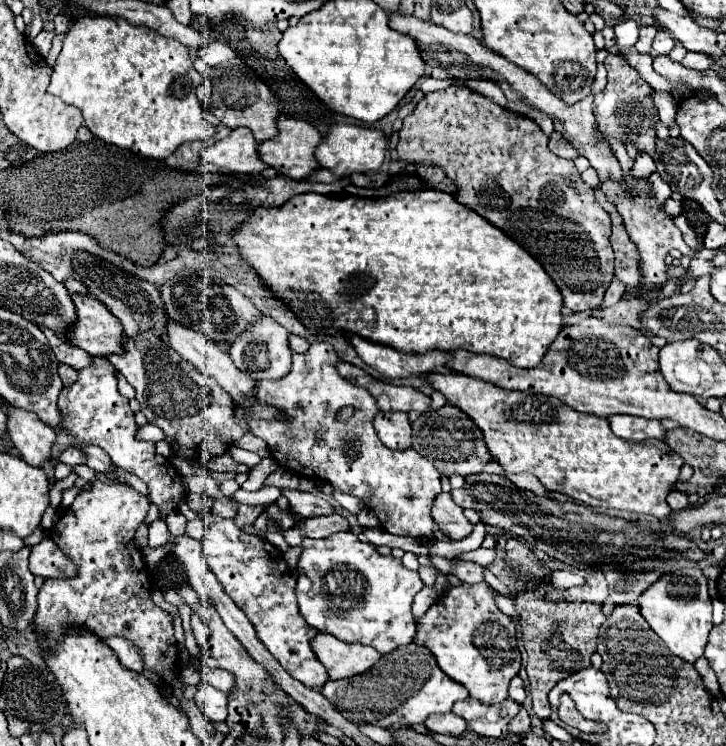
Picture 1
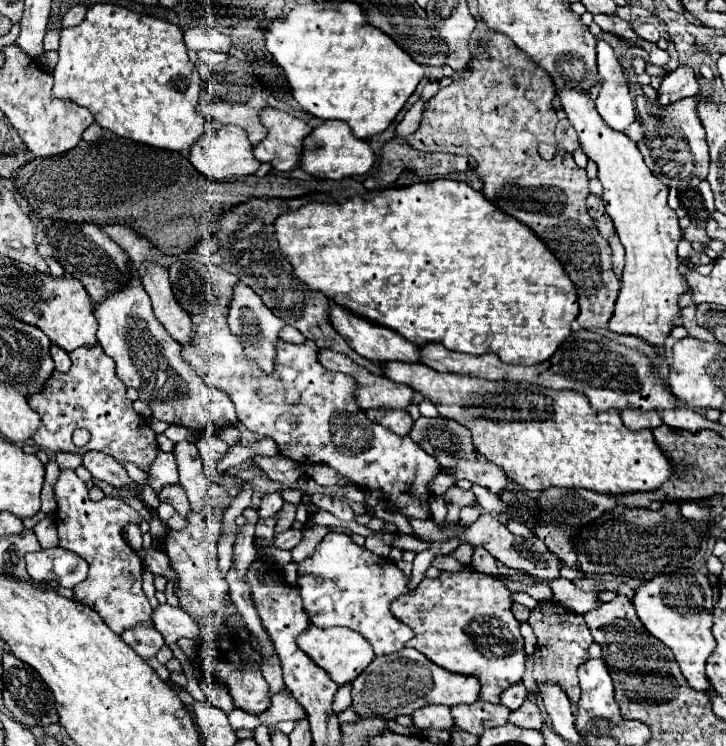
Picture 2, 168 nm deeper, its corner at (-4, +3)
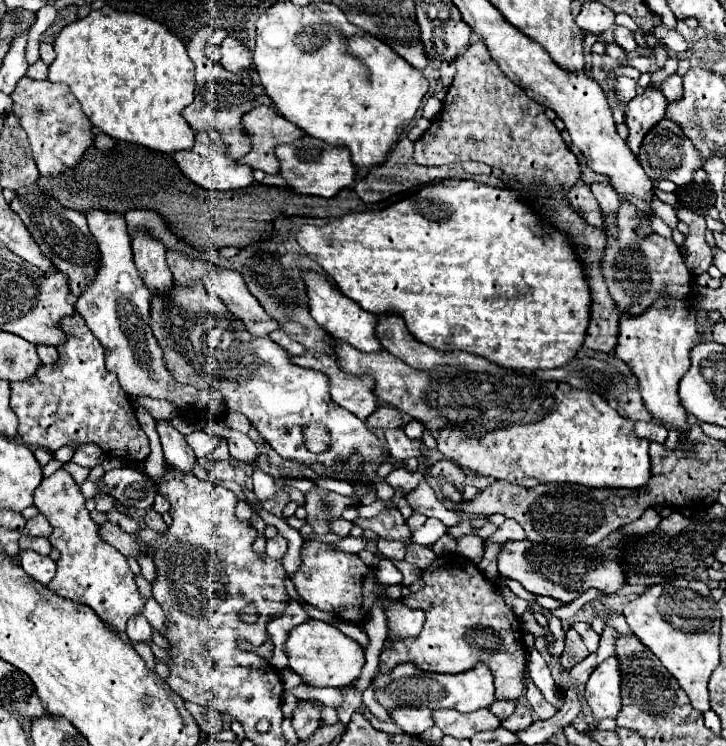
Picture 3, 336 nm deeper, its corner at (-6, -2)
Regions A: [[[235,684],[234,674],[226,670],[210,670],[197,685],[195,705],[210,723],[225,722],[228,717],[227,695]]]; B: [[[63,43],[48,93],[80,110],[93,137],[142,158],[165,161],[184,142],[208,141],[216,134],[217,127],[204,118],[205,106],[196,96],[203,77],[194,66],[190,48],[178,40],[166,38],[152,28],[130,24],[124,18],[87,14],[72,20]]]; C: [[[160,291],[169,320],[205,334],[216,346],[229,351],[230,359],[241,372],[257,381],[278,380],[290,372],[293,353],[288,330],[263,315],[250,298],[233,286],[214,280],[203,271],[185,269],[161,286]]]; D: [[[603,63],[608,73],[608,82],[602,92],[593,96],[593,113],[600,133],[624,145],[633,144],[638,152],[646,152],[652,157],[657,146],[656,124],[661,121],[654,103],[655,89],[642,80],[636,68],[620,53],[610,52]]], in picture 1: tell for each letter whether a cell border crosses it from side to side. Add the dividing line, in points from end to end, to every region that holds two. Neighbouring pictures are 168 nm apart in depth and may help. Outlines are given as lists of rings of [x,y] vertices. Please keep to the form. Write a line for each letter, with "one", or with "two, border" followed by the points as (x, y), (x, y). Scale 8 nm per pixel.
A: two, border (203, 681), (207, 681), (227, 694)
B: one
C: two, border (263, 316), (244, 330), (232, 342), (228, 348), (229, 350)
D: one

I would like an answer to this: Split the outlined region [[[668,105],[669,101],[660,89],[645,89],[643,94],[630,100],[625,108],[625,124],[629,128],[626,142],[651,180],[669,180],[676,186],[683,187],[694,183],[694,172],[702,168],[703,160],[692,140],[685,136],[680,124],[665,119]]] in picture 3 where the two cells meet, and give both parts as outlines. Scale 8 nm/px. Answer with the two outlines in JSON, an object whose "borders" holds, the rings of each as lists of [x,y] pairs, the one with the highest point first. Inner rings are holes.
{"borders":[[[[645,89],[643,94],[628,102],[625,108],[625,124],[629,128],[626,142],[637,157],[644,136],[658,121],[665,119],[668,105],[660,89]]],[[[661,119],[649,130],[640,144],[638,161],[646,175],[657,182],[669,180],[678,187],[694,183],[694,172],[700,170],[703,165],[702,156],[696,150],[692,140],[685,136],[683,128],[675,120]]]]}

